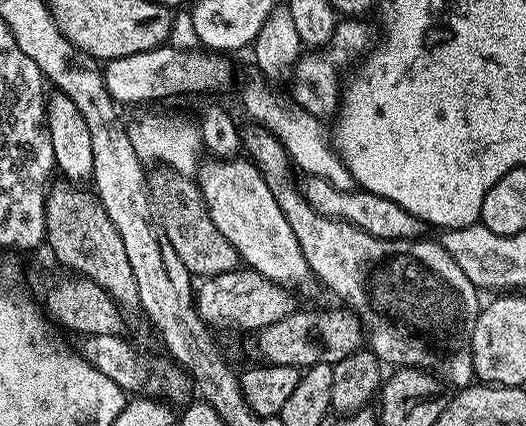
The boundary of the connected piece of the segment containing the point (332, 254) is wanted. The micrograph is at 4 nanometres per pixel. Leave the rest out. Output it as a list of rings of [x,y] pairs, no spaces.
[[[251,126],[248,132],[246,129],[246,131],[242,133],[241,144],[251,163],[257,166],[257,170],[265,178],[269,190],[273,190],[273,198],[277,198],[277,206],[281,206],[281,214],[285,214],[285,222],[289,222],[289,227],[293,229],[293,235],[297,238],[297,246],[301,246],[301,254],[305,254],[305,262],[311,267],[312,277],[314,277],[316,281],[320,280],[320,282],[339,299],[336,301],[338,301],[342,307],[354,312],[355,317],[363,323],[365,344],[369,351],[384,365],[421,368],[432,372],[434,376],[438,376],[440,380],[446,382],[448,385],[455,384],[454,387],[456,389],[463,389],[471,384],[472,381],[476,379],[475,367],[473,366],[473,354],[471,353],[471,335],[473,334],[473,326],[477,322],[481,311],[481,303],[479,304],[481,292],[480,289],[475,287],[473,282],[469,282],[469,278],[465,278],[465,273],[461,271],[461,266],[457,266],[457,262],[453,262],[453,258],[449,258],[449,254],[439,245],[438,239],[378,240],[377,238],[373,238],[373,234],[365,234],[365,230],[357,230],[357,226],[353,226],[349,222],[334,220],[328,216],[317,214],[317,210],[313,210],[313,206],[309,206],[309,202],[303,197],[300,185],[298,183],[294,184],[294,182],[291,181],[293,163],[281,142],[274,134],[267,132],[264,127]]]

